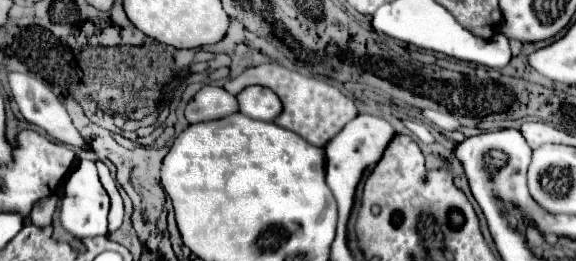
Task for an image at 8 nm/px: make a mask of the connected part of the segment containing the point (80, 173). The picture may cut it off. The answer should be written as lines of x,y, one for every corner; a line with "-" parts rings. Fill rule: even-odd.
80,160
64,182
64,198
60,206
62,226
78,238
104,236
108,232
108,220
106,220
108,210
110,210
110,198
98,180
96,164
92,160

